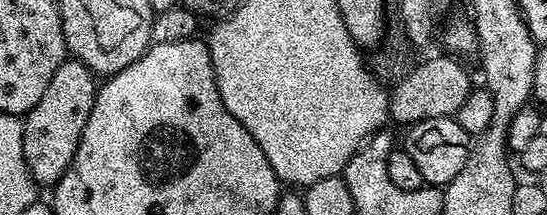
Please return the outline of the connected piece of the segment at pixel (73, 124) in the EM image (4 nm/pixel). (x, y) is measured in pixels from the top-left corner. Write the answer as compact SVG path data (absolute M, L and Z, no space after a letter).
M65 58L58 70L54 70L54 78L50 78L50 86L46 86L42 98L38 98L38 106L34 106L23 117L24 157L28 173L37 185L54 186L62 174L66 174L78 150L82 130L86 130L86 118L90 118L90 110L94 110L97 87L97 77L81 60Z

